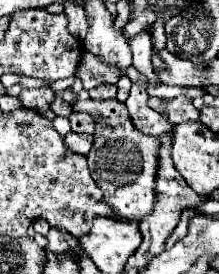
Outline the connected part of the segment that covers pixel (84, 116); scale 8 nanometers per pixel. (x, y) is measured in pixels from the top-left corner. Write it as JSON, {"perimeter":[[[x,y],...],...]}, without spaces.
{"perimeter":[[[81,111],[71,113],[69,121],[71,121],[71,129],[73,131],[77,131],[77,133],[91,133],[93,135],[95,125],[93,125],[93,117],[89,117],[89,113],[81,113]]]}

